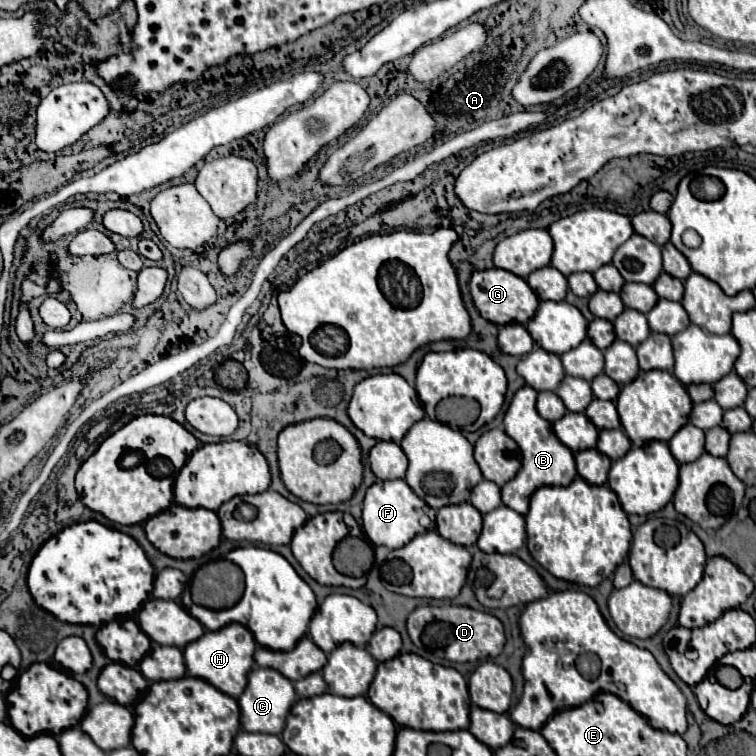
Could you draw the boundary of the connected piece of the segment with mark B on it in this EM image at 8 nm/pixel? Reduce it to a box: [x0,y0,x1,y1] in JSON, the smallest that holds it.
[502,385,576,515]

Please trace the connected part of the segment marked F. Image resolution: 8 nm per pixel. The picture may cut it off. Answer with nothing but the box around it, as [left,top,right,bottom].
[364,479,426,549]

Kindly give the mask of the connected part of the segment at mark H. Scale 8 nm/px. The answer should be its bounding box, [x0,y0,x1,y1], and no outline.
[184,623,256,699]

